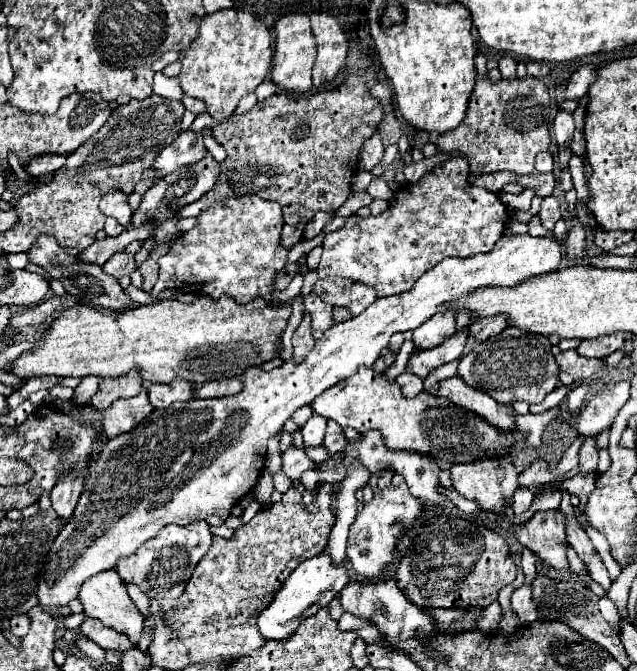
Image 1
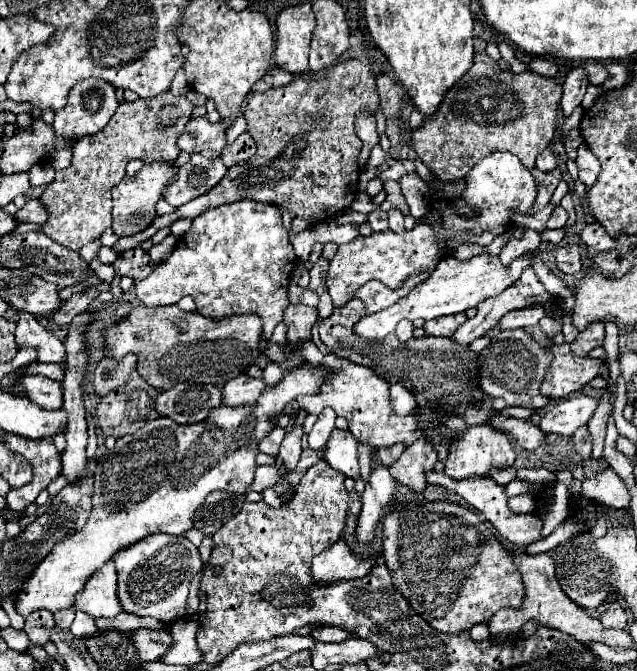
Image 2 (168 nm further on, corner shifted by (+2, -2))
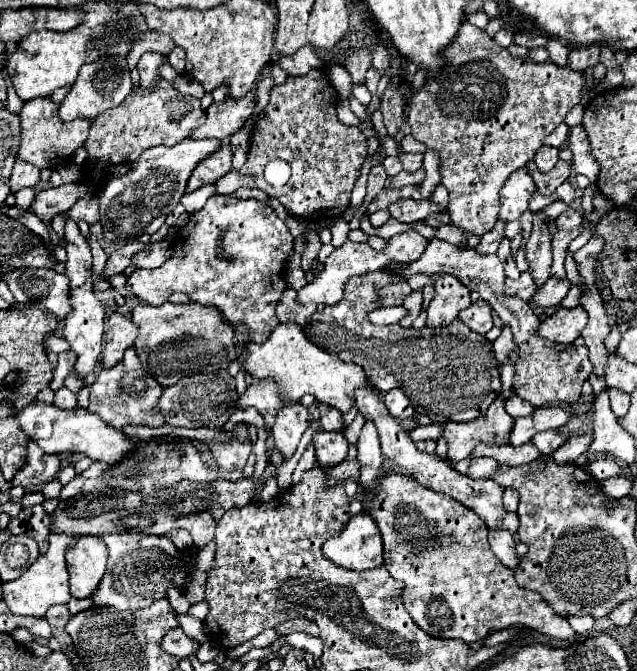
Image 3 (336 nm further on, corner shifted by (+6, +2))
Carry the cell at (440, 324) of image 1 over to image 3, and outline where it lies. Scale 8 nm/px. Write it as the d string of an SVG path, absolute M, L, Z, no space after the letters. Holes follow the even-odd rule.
M441 275L435 281L435 297L427 307L427 327L443 327L457 319L457 313L469 307L469 289L455 275Z

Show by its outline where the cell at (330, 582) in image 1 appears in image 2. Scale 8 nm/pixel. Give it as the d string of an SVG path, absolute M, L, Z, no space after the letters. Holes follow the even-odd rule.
M337 541L311 561L311 579L317 585L331 585L337 581L361 579L373 567L373 559L361 559L351 553L345 541Z

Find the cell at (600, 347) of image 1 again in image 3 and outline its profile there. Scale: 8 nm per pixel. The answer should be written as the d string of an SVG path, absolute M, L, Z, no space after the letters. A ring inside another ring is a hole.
M557 307L551 317L545 317L539 323L537 335L553 343L573 343L587 323L587 313L583 307Z

